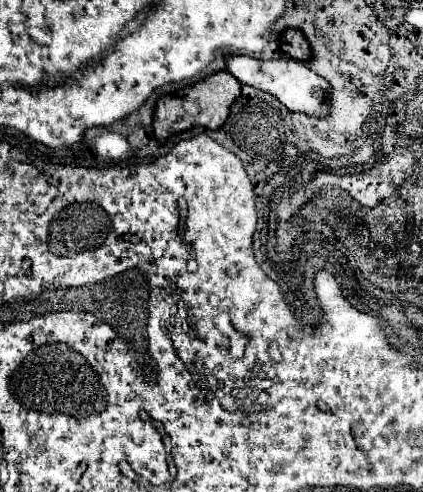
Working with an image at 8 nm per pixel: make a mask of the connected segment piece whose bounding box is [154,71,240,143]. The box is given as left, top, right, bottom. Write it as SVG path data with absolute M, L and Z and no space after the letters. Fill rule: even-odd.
M216 71L206 79L180 89L174 95L164 95L156 101L154 111L154 137L164 143L172 133L202 125L206 129L220 129L230 113L230 105L240 97L240 83L226 71Z

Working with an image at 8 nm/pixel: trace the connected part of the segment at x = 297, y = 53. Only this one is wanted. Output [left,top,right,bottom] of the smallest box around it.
[280,29,310,61]

